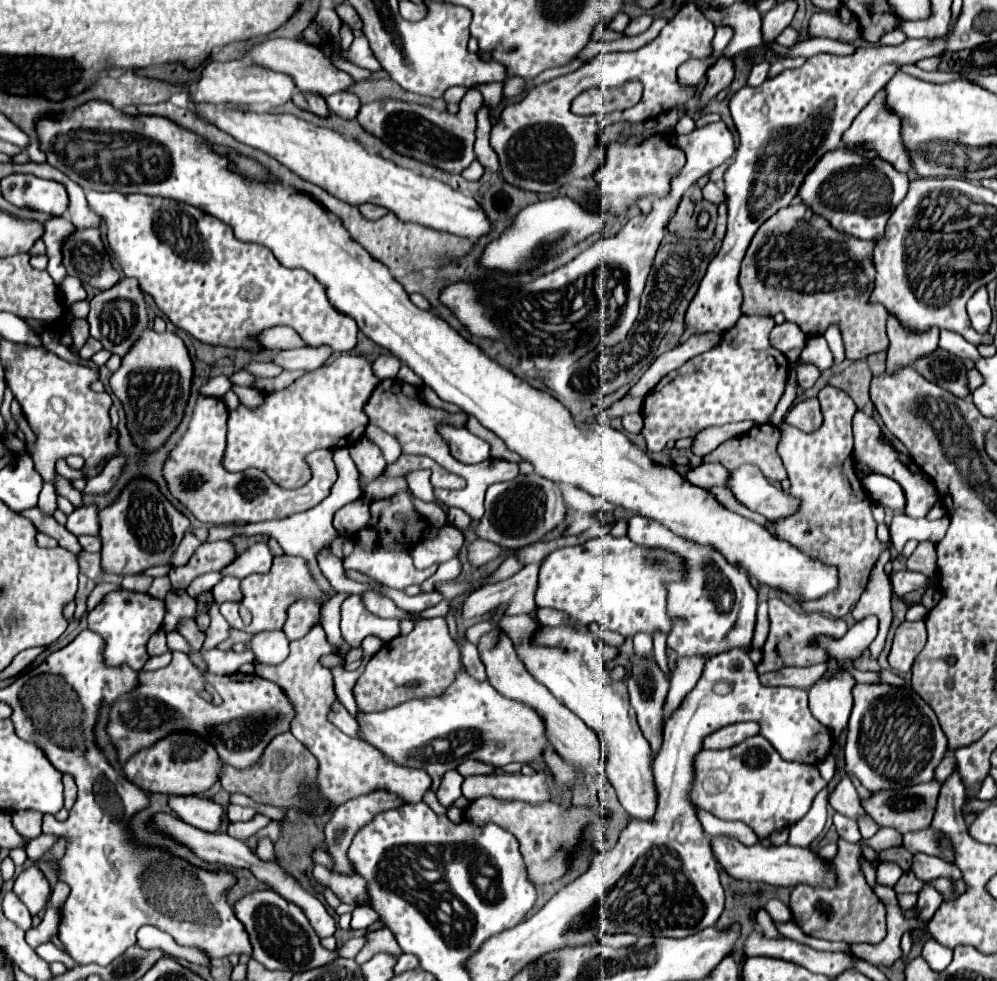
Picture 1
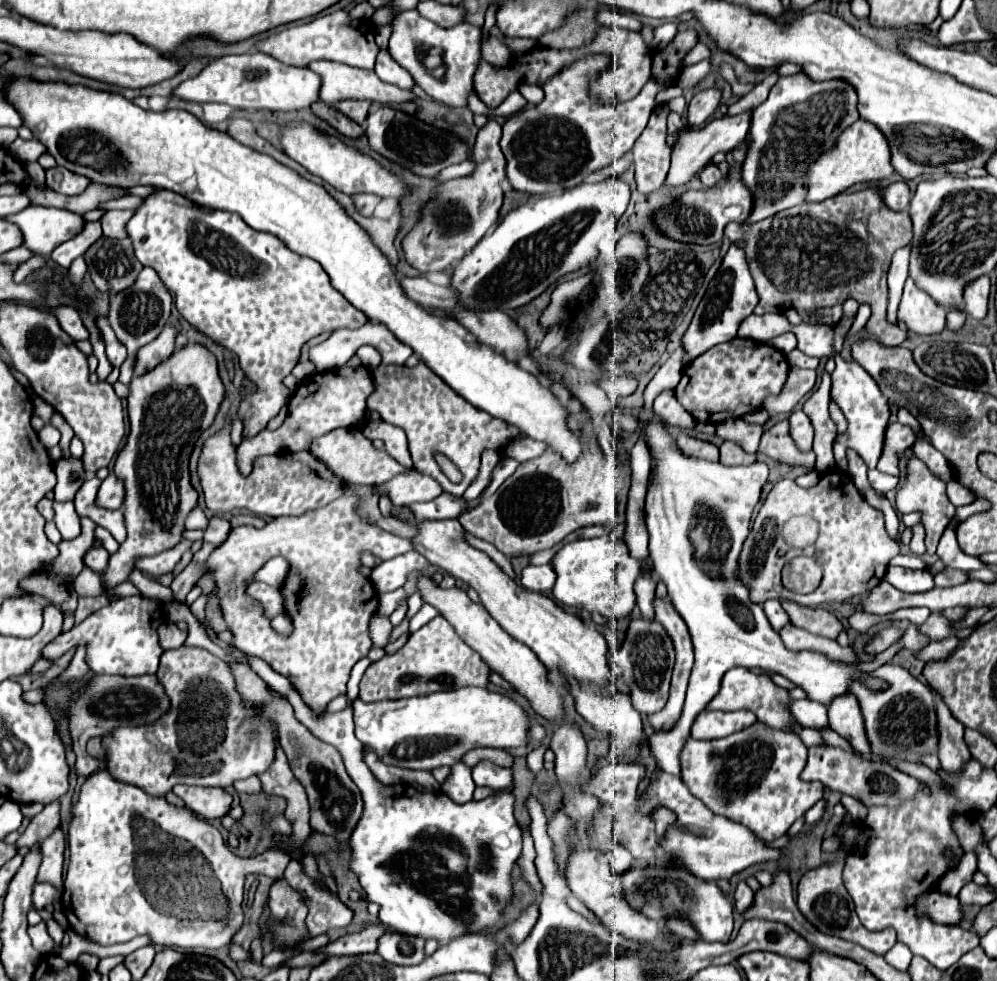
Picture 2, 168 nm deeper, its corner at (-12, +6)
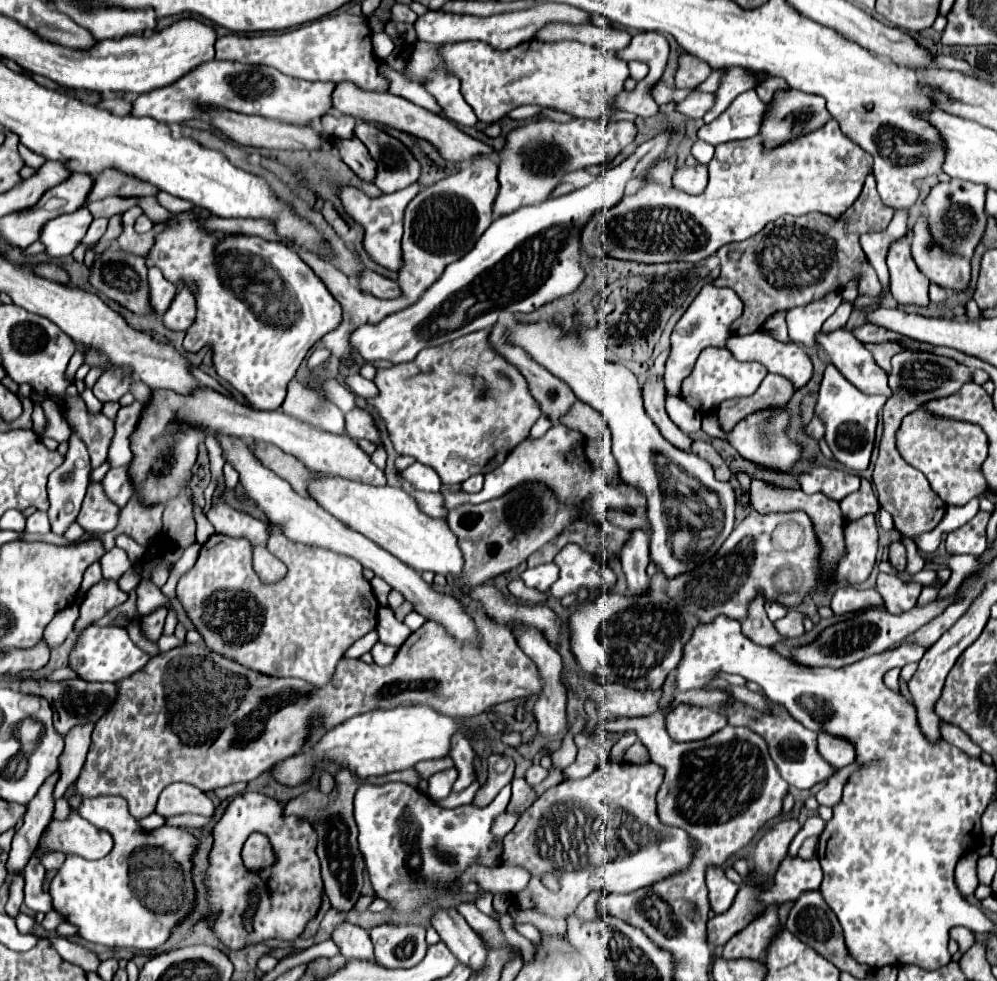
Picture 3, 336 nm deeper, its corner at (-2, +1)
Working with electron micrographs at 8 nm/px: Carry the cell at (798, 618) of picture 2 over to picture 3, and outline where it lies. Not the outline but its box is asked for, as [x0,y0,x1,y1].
[776,609,808,637]

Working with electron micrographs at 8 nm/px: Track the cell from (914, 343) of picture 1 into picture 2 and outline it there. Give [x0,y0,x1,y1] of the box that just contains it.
[898,278,946,334]

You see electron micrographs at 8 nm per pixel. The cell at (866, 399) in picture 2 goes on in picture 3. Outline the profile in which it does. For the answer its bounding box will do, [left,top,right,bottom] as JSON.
[814,363,886,471]

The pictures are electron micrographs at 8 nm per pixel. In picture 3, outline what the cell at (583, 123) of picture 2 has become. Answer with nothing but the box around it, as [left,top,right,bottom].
[494,119,634,215]

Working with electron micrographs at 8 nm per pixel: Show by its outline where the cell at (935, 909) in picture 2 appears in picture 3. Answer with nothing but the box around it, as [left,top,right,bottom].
[950,927,974,951]

